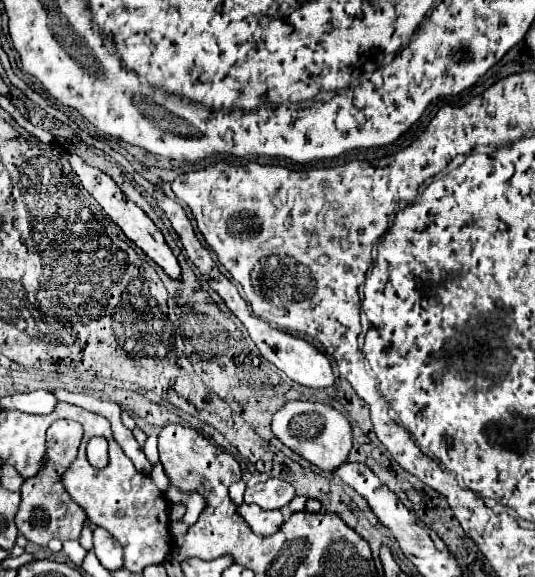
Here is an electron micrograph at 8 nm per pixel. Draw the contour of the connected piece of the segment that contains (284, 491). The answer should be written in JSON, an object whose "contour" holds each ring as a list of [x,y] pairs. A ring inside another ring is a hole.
{"contour":[[[269,479],[265,483],[257,483],[255,487],[247,487],[245,491],[245,503],[255,503],[263,509],[281,509],[289,505],[293,497],[293,485],[283,479]]]}

